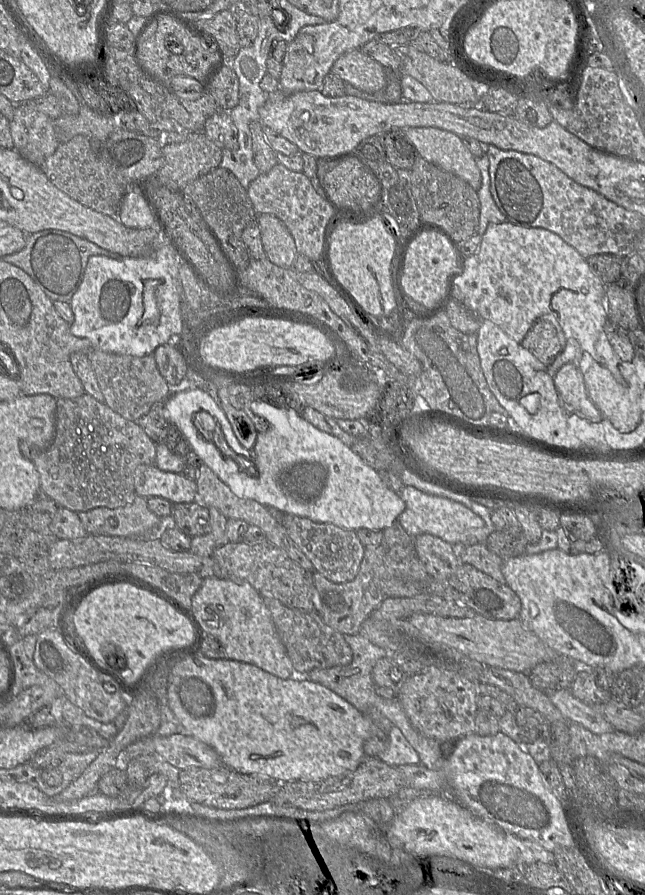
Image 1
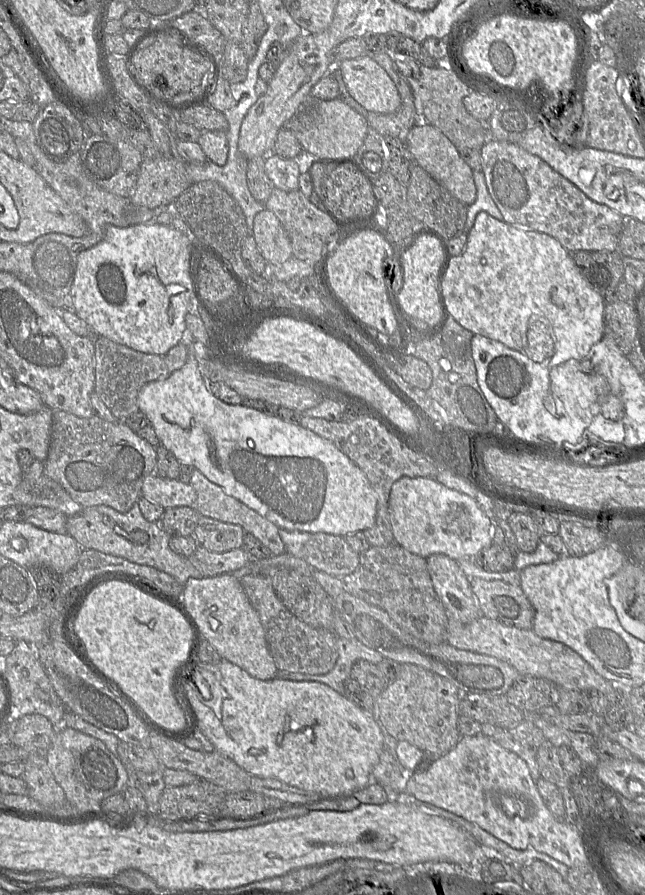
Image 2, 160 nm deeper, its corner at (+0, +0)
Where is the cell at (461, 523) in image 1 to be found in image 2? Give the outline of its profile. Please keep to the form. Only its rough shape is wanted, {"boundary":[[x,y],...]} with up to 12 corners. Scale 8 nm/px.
{"boundary":[[434,478],[394,482],[395,543],[458,561],[493,544],[493,519]]}

